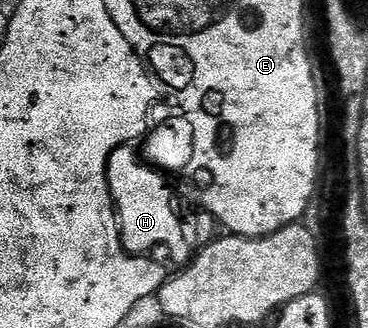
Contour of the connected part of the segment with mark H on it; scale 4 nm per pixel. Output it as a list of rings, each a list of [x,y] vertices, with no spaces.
[[[123,146],[110,156],[107,182],[119,218],[120,241],[126,253],[142,256],[159,245],[165,245],[172,261],[179,264],[179,267],[190,262],[193,248],[191,249],[187,239],[188,232],[169,208],[171,186],[161,175],[150,172],[141,165],[138,152],[132,146]]]

